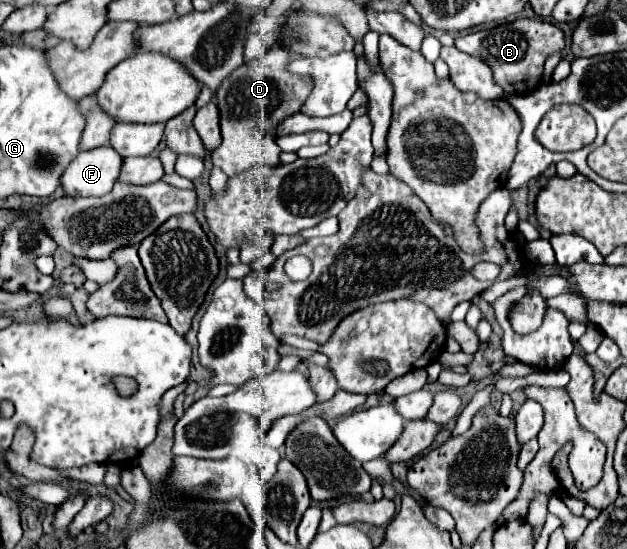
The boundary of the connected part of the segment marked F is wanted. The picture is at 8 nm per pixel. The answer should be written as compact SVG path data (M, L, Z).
M100 146L88 152L80 152L72 164L64 170L60 186L66 196L88 198L104 196L112 190L120 174L122 158L110 146Z

